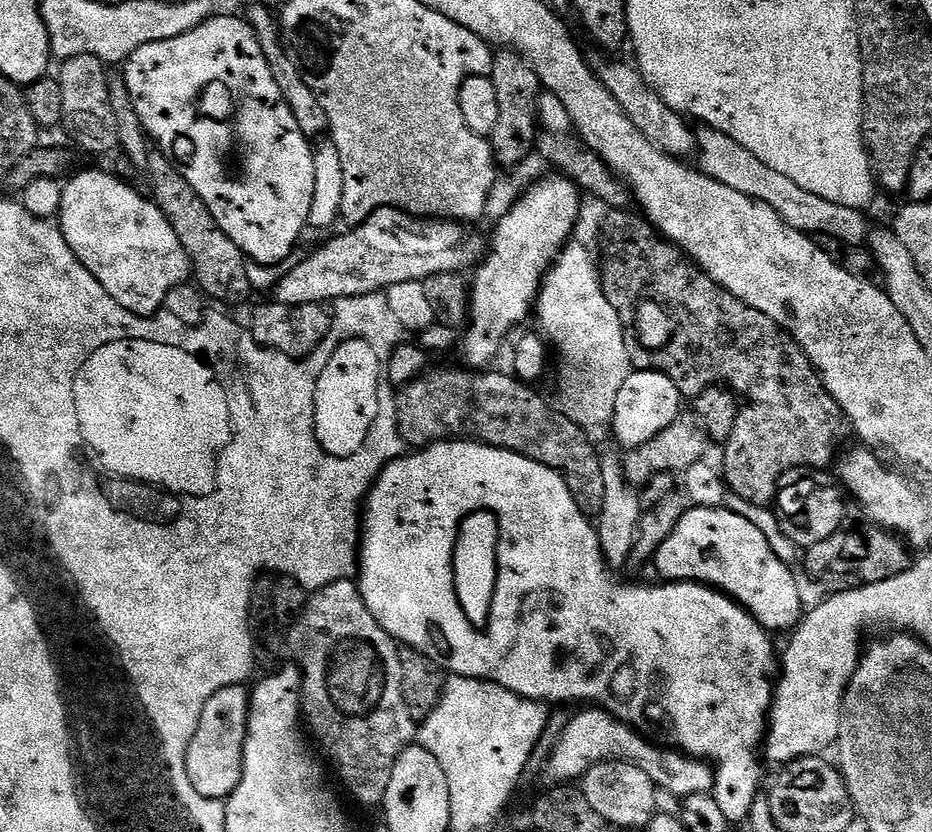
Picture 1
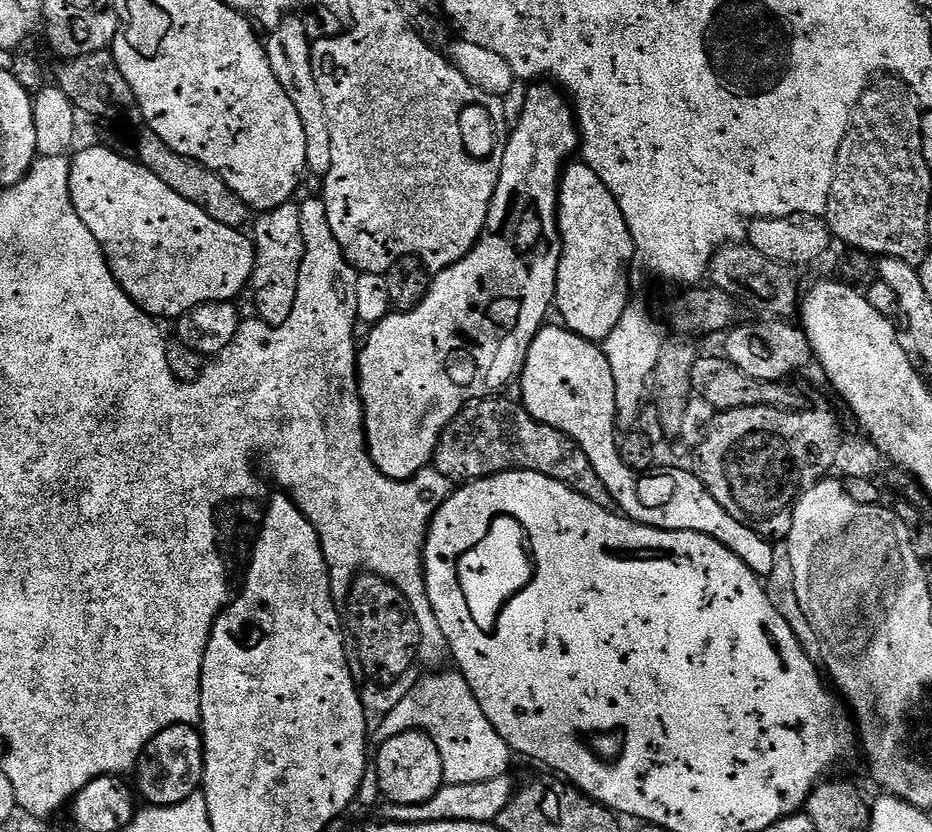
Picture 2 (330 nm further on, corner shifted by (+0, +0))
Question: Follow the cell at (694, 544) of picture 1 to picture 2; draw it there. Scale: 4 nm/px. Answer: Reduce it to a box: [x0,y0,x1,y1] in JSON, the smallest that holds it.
[519,326,774,578]

